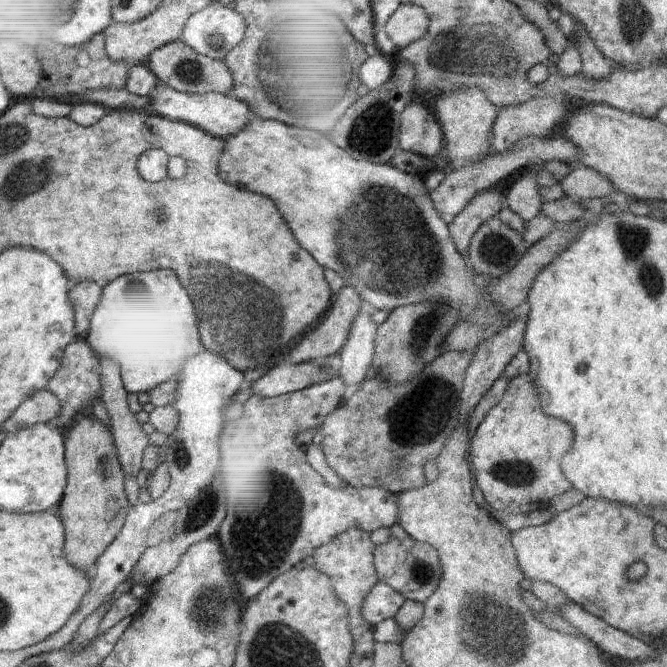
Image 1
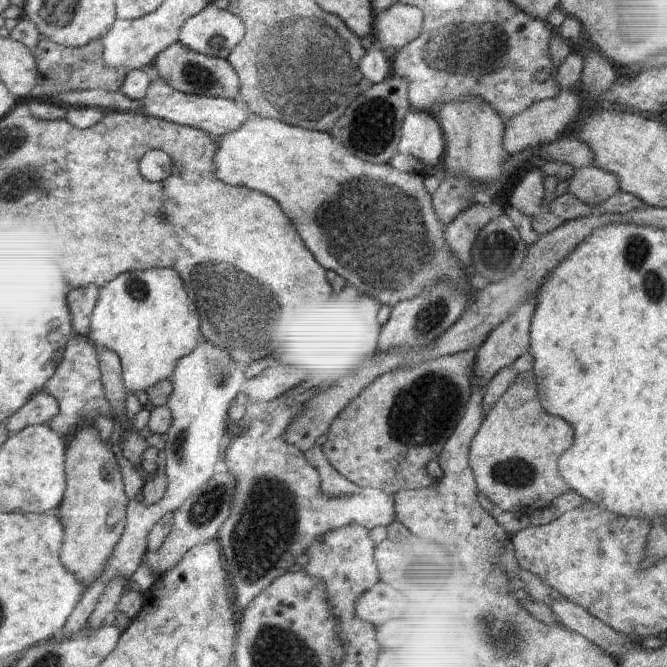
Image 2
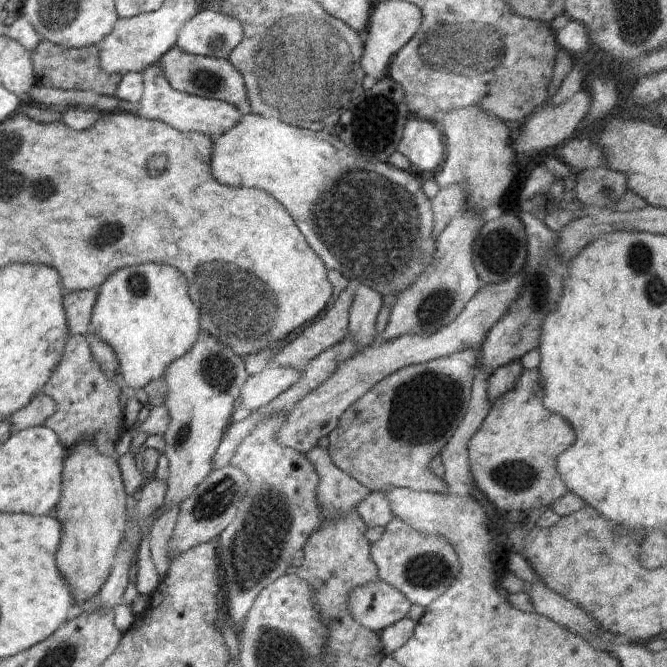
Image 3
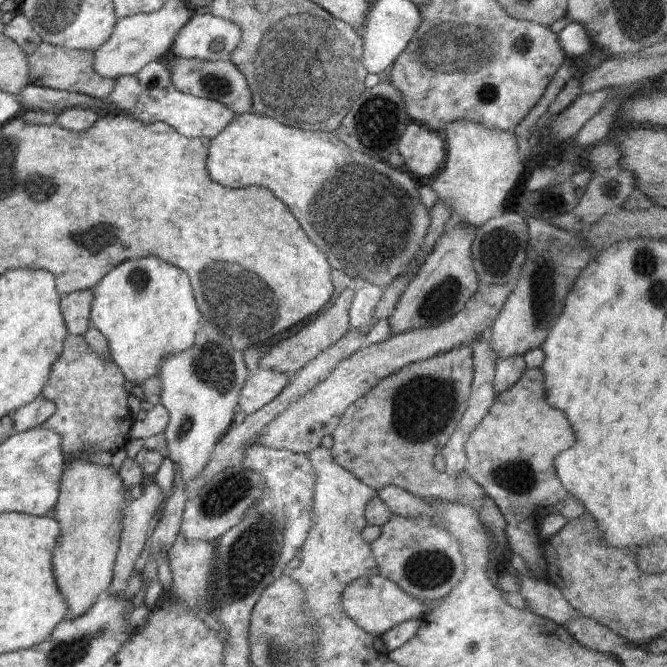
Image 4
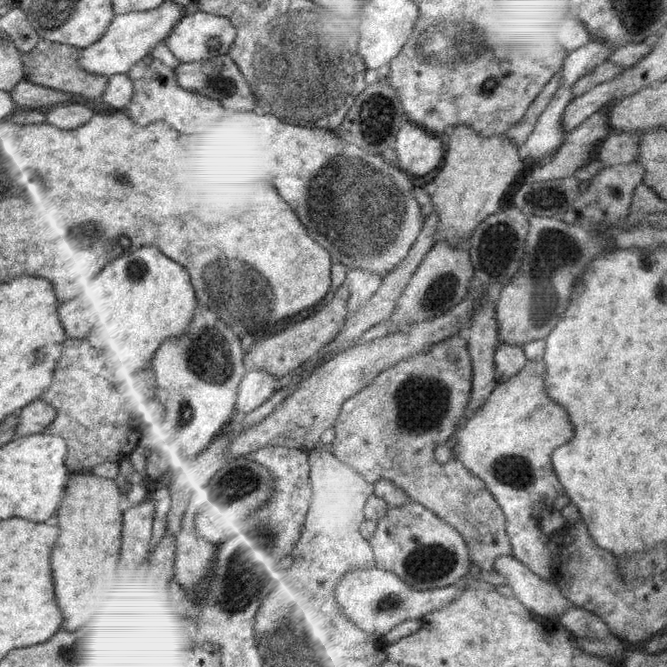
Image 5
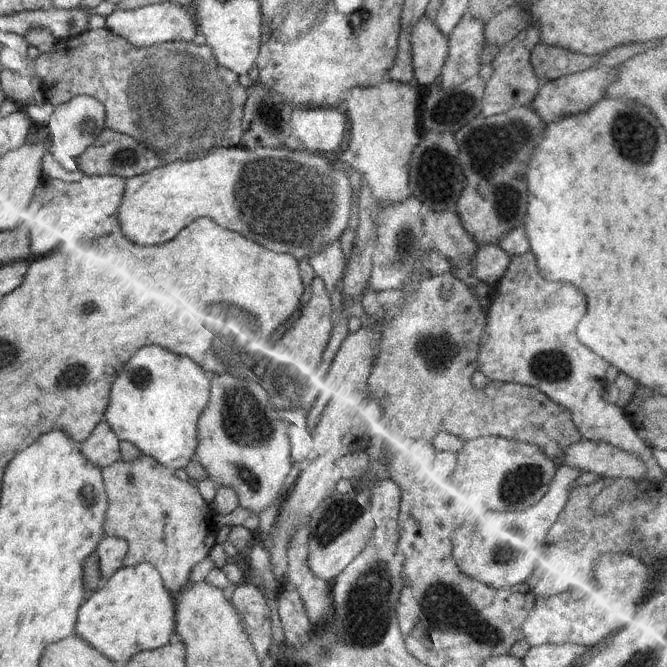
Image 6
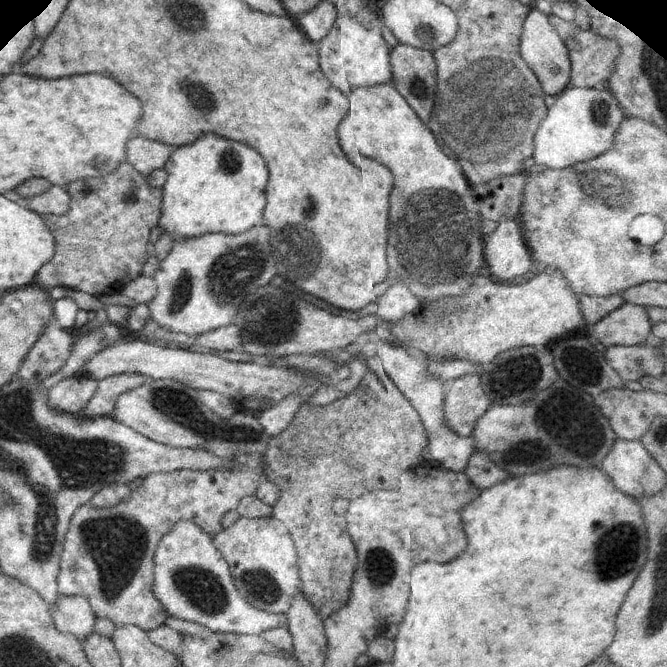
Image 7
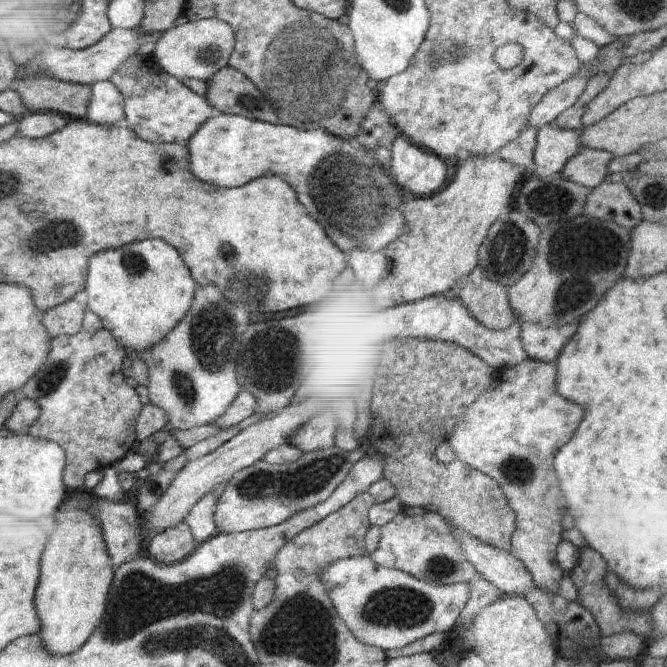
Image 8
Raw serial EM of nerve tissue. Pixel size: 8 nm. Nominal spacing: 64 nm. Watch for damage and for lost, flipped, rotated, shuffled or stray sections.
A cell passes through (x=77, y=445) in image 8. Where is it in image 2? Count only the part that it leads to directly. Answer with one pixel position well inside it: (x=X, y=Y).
(x=77, y=386)

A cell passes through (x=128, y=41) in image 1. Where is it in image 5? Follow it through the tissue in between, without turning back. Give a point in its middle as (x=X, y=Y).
(x=131, y=37)

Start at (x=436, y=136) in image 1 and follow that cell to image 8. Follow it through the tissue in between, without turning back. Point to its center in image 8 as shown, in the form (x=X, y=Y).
(x=423, y=173)

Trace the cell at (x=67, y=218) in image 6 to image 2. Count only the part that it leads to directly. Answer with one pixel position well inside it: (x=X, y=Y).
(x=217, y=116)

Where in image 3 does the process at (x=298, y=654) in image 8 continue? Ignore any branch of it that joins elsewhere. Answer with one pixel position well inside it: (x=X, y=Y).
(x=338, y=559)

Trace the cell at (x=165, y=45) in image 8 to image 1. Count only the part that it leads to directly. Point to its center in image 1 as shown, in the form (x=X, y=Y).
(x=213, y=32)

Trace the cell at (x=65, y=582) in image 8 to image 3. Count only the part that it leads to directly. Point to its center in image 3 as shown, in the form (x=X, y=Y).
(x=93, y=511)

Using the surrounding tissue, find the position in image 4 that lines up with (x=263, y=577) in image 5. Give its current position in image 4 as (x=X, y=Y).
(x=257, y=575)

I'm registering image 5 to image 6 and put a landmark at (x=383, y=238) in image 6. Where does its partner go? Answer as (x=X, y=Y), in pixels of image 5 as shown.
(x=422, y=280)

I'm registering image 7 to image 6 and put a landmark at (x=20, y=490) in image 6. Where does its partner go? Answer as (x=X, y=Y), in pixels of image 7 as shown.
(x=79, y=95)

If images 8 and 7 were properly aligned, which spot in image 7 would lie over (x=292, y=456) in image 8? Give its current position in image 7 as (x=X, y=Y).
(x=223, y=407)

